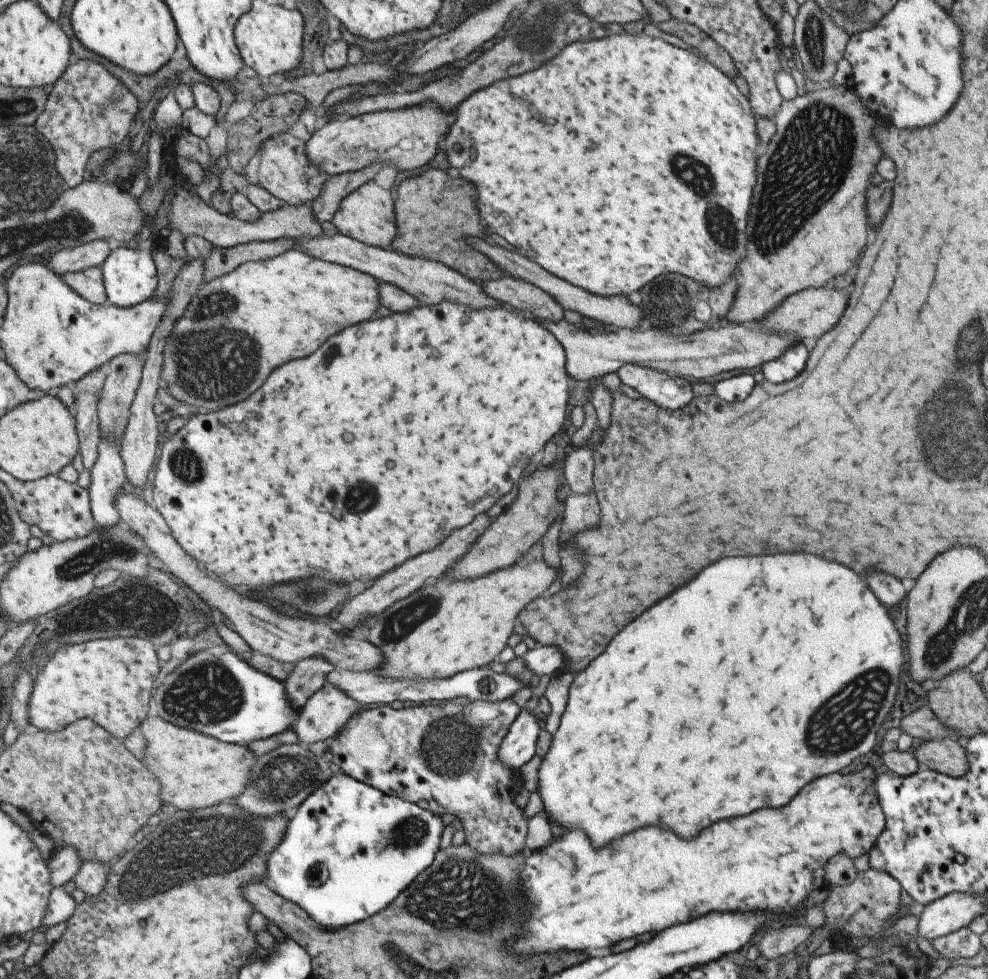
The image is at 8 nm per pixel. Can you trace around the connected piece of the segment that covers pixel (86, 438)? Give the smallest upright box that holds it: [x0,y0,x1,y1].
[76,367,107,471]

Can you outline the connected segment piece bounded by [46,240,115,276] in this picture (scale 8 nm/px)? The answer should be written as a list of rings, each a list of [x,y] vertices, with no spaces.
[[[94,240],[88,241],[88,244],[80,243],[80,246],[74,246],[73,249],[60,248],[51,256],[46,268],[50,268],[58,276],[64,276],[68,272],[82,272],[88,268],[101,267],[114,245],[107,240]]]

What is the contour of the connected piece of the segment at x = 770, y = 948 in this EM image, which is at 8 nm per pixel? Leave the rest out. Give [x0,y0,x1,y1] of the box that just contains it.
[757,924,812,962]

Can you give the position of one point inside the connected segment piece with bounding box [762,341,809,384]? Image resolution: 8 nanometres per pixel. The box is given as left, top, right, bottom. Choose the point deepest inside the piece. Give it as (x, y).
(791, 363)

